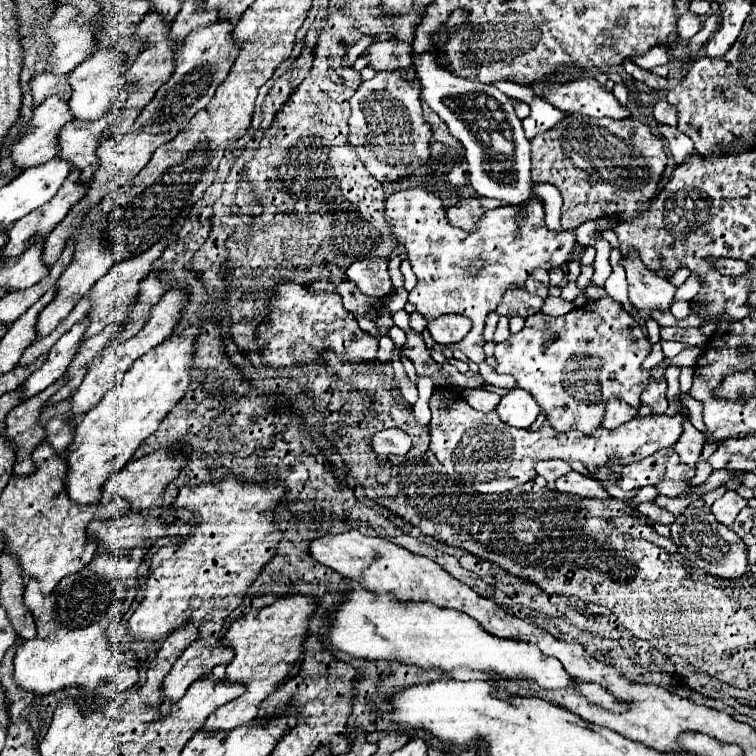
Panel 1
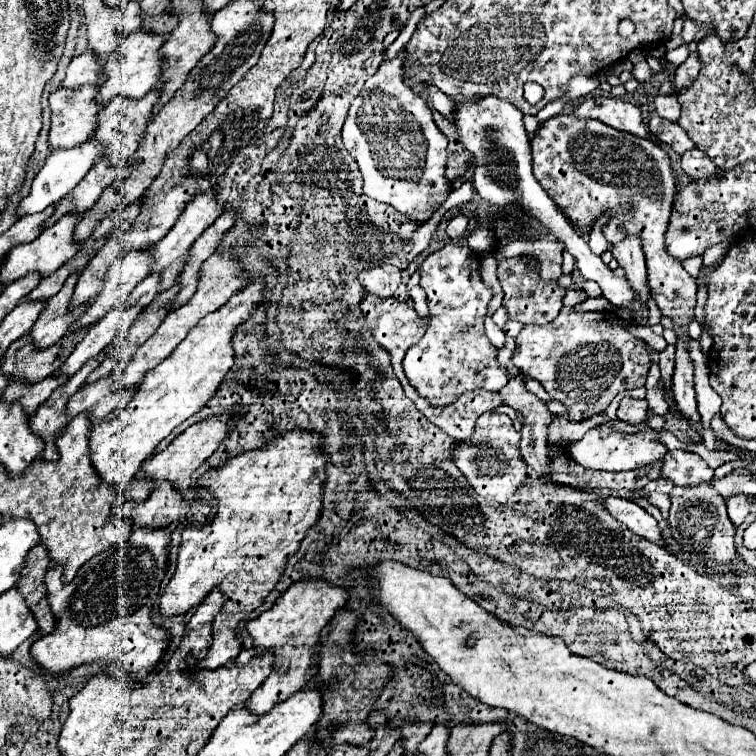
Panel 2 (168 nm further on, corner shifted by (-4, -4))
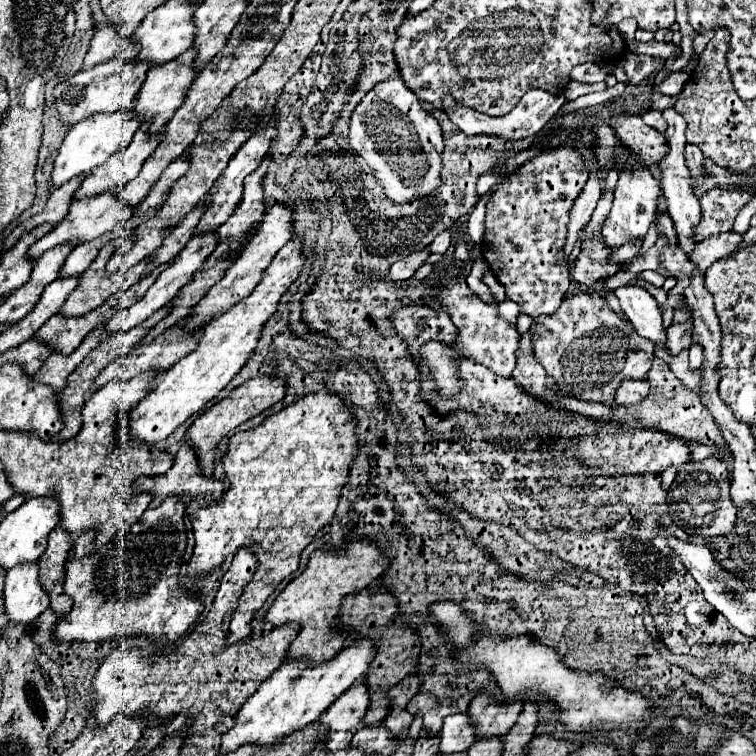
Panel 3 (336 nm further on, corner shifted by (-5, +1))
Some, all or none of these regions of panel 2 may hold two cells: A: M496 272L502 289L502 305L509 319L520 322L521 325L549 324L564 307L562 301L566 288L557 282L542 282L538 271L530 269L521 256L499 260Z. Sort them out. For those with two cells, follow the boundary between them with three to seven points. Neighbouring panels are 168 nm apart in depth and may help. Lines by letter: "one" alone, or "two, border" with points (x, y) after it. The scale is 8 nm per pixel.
A: one

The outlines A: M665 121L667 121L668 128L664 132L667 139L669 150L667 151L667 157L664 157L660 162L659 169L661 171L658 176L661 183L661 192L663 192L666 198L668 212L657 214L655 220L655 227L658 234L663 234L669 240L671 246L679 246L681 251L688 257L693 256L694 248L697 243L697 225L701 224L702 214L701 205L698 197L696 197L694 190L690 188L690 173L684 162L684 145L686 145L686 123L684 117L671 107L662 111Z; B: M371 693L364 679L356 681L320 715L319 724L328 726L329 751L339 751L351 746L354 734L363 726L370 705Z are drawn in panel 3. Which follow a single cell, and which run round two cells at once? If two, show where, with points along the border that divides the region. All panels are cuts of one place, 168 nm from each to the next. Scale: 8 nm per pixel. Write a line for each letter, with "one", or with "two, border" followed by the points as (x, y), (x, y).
A: two, border (668, 212), (674, 229), (677, 245)
B: one

